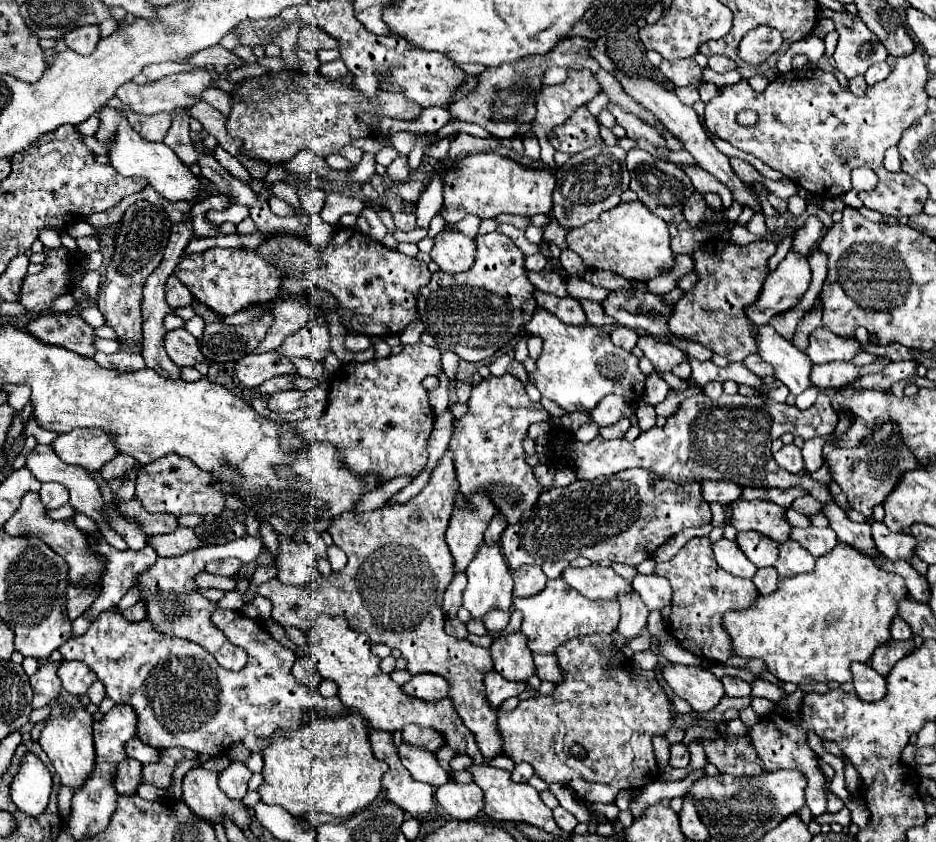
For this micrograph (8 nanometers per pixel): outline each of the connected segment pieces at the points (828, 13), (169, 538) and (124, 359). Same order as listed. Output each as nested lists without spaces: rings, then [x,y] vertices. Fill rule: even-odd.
[[[819,4],[819,16],[829,18],[835,24],[839,42],[833,58],[837,62],[837,70],[847,78],[865,74],[871,64],[887,60],[887,48],[883,48],[881,40],[859,20],[857,14],[835,12]]]
[[[177,528],[175,532],[161,534],[161,536],[151,536],[147,538],[151,548],[155,548],[157,556],[181,556],[189,550],[199,548],[199,538],[191,528]]]
[[[119,350],[115,354],[97,352],[93,356],[93,360],[99,362],[103,368],[111,368],[111,370],[119,370],[119,372],[137,372],[145,366],[141,354],[127,354],[123,350]]]

